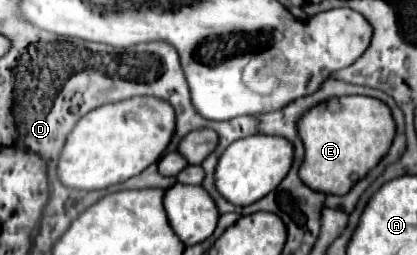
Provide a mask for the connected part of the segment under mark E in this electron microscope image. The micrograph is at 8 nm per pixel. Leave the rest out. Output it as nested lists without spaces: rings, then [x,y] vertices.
[[[340,96],[318,102],[300,116],[296,128],[304,144],[304,160],[298,168],[300,180],[316,192],[340,196],[380,162],[396,132],[390,108],[370,96]]]

